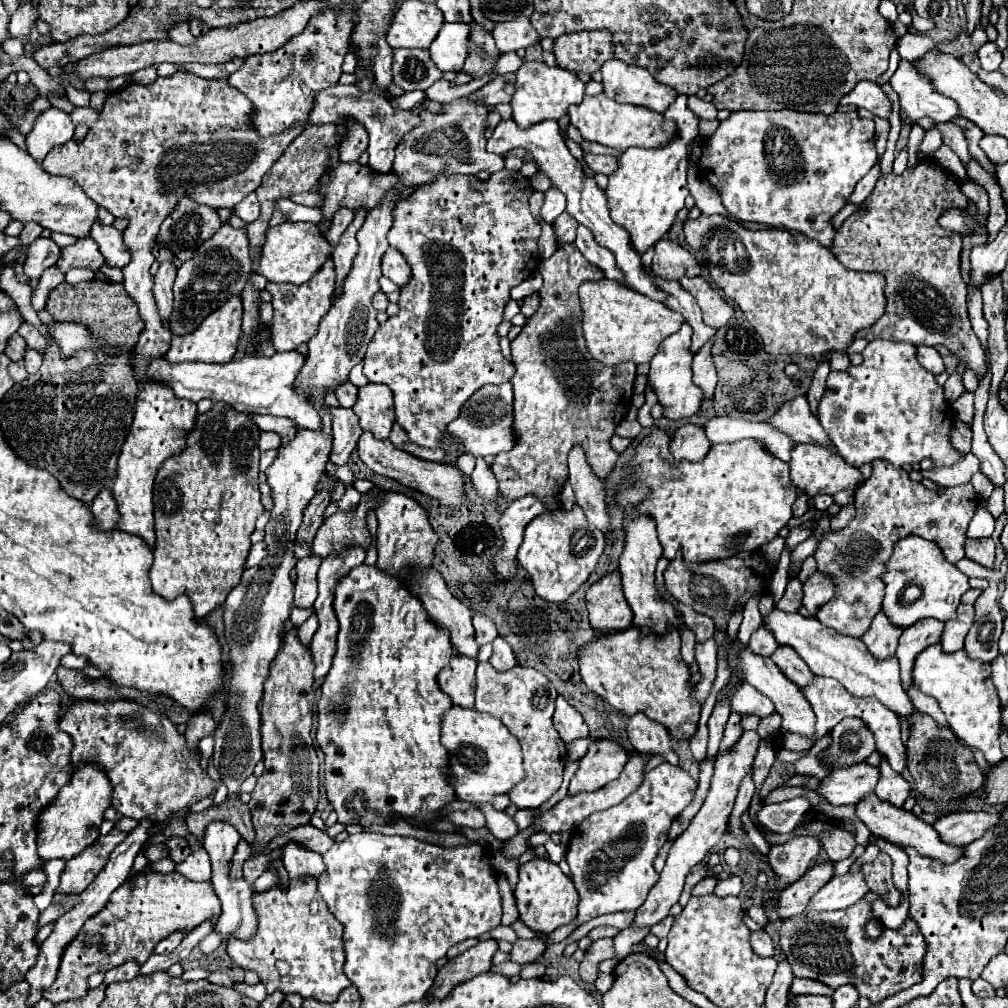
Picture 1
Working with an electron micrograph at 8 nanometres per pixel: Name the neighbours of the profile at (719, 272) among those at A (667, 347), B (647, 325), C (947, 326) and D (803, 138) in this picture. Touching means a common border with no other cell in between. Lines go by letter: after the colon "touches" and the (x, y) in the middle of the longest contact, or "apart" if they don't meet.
A: apart
B: apart
C: touches (867, 272)
D: touches (815, 241)

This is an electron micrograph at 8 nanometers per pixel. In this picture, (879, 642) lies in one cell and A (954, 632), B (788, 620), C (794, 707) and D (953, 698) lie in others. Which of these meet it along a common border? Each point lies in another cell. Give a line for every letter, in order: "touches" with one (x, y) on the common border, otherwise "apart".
A: apart
B: touches (872, 654)
C: apart
D: apart

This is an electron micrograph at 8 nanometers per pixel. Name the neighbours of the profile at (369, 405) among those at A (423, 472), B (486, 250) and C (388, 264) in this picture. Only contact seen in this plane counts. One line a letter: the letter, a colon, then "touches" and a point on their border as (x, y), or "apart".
A: touches (374, 436)
B: touches (392, 395)
C: apart

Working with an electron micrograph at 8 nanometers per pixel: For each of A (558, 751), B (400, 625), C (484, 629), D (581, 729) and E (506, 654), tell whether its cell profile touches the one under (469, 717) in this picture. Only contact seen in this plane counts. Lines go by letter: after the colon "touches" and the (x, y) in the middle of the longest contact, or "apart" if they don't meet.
A: touches (513, 736)
B: touches (448, 753)
C: apart
D: apart
E: apart

